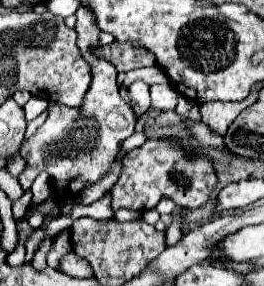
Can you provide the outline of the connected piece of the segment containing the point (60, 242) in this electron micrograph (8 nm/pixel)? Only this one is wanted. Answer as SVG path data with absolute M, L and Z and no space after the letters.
M64 229L62 233L58 233L54 237L54 247L52 251L48 253L48 267L52 269L58 269L60 267L60 259L70 253L72 247L70 247L70 229Z

